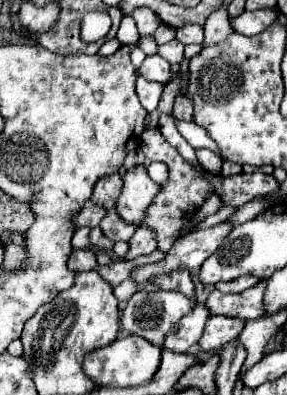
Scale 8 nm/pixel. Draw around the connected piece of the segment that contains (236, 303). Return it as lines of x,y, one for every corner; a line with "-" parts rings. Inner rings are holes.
259,281
251,289
235,295
225,295
215,289
207,299
211,315
231,315
231,317
243,317
243,319
263,317
265,287
267,287
267,281

